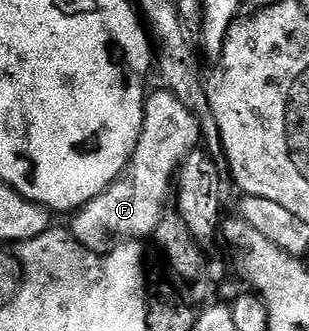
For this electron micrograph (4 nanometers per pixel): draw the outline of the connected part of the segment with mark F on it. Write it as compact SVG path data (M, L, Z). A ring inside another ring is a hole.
M164 87L158 89L158 93L150 92L146 96L145 118L139 143L125 170L98 197L91 199L84 207L72 214L71 236L89 249L104 250L114 239L152 238L153 232L157 230L162 217L167 212L165 204L168 201L170 204L171 190L174 188L175 178L181 165L202 144L201 124L198 123L197 116L172 91Z

